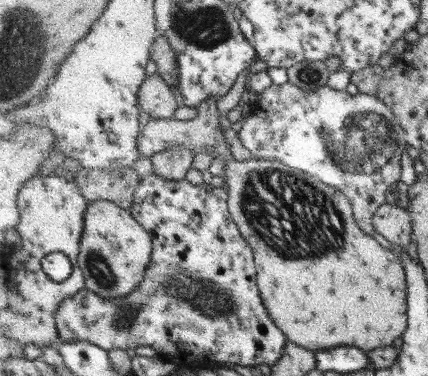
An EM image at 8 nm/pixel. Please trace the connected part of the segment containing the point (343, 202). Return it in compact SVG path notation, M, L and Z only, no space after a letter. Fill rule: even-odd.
M210 96L198 107L198 117L191 121L146 119L137 142L142 156L150 158L156 152L179 147L190 149L195 154L202 148L210 147L214 157L228 159L229 169L222 176L227 185L228 211L242 237L250 241L250 249L256 255L262 303L288 341L314 352L356 343L358 349L367 352L390 346L398 337L403 337L409 325L406 315L408 297L406 273L398 256L360 229L354 219L353 202L339 188L320 183L318 205L314 205L316 181L308 173L298 173L298 169L290 169L272 159L238 161L238 157L229 151L226 137L231 135L223 129L224 118L219 109L219 98Z

